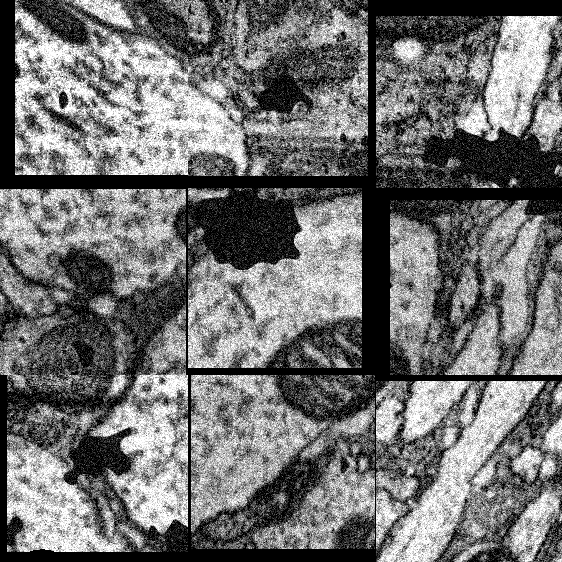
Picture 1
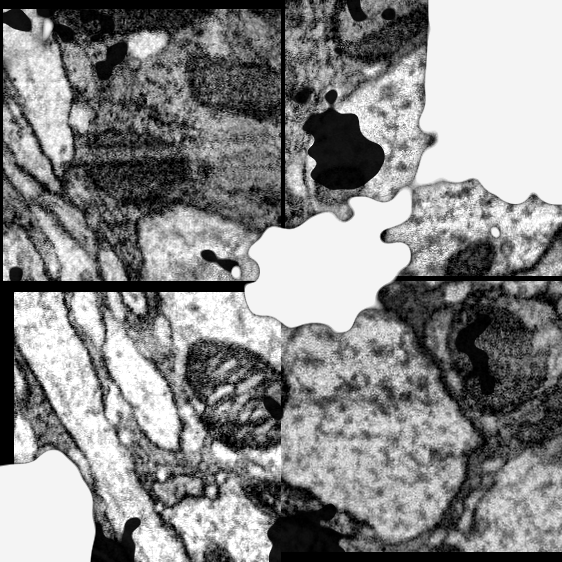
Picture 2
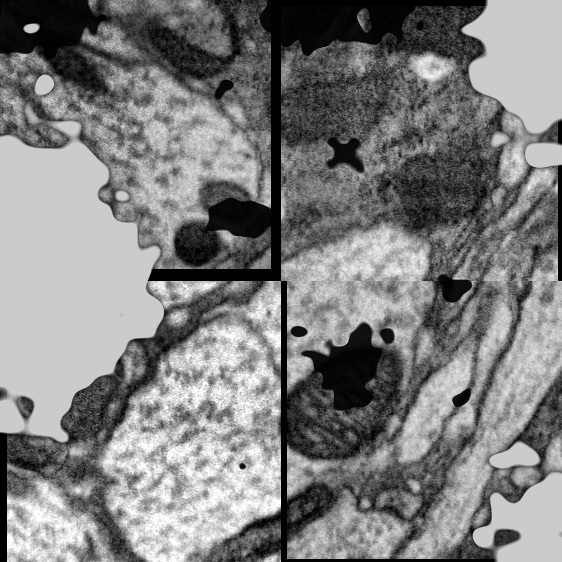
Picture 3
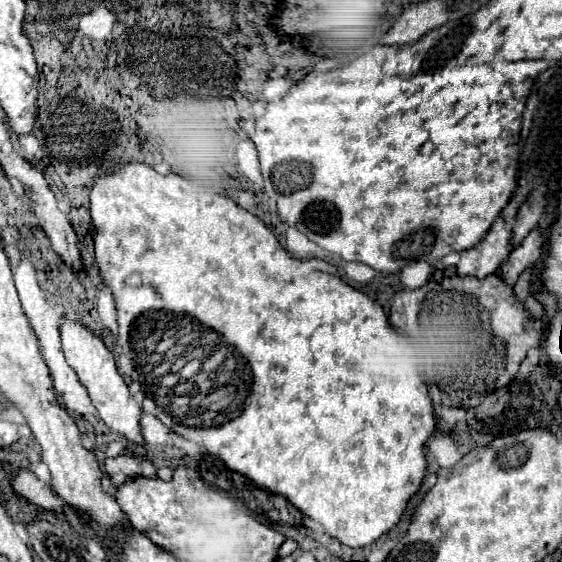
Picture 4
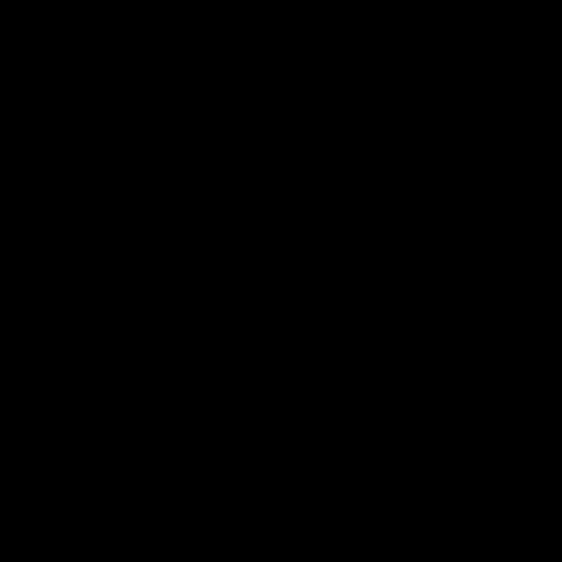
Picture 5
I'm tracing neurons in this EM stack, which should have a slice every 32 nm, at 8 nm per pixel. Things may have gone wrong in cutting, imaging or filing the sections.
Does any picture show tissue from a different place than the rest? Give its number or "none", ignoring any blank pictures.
none

